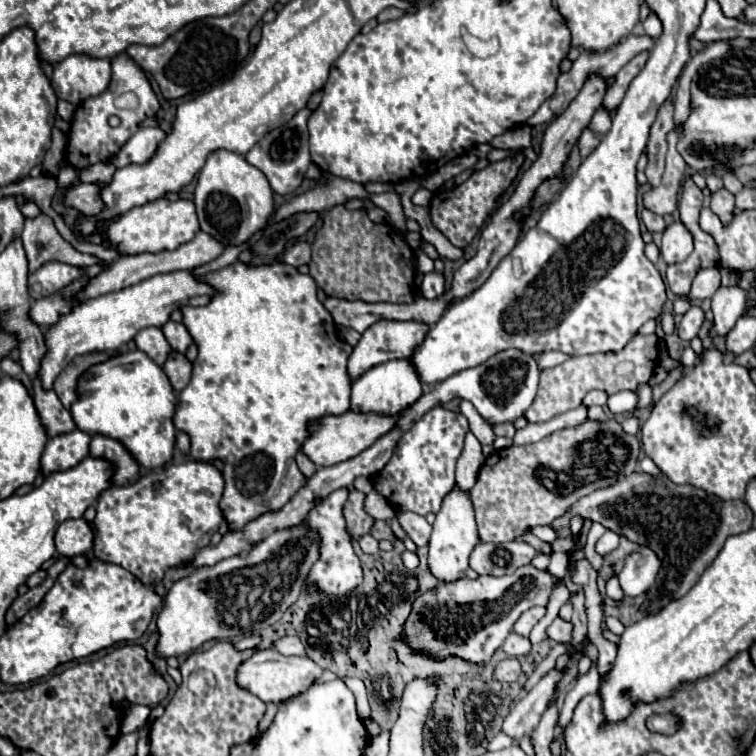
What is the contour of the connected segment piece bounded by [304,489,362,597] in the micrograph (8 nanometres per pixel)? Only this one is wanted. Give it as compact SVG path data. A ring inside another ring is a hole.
M348 489L332 491L304 519L304 523L308 523L312 529L318 531L320 545L322 545L320 559L316 561L316 565L310 571L310 583L314 583L326 595L336 595L336 597L350 593L352 589L356 589L356 585L362 583L362 567L360 567L358 557L354 555L352 537L346 533L346 525L344 525L344 517L342 517L342 507L346 503L346 497L348 497Z

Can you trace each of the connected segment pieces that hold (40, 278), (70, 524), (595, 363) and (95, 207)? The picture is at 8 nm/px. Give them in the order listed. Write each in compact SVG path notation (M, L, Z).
M48 261L46 265L42 265L42 269L36 269L34 273L28 275L30 297L42 299L54 295L60 289L64 289L70 281L80 277L80 273L82 273L80 267L72 267L62 261Z
M68 519L56 529L56 551L62 557L88 555L94 549L94 531L86 519Z
M638 335L620 353L596 353L596 355L584 355L584 357L570 357L552 369L544 369L540 373L540 387L538 387L536 399L526 411L526 419L530 423L544 423L560 413L576 409L586 397L586 393L592 389L600 389L606 395L614 395L618 391L638 393L638 387L642 383L650 383L650 377L654 375L654 369L658 365L656 361L658 355L660 355L658 337Z
M80 183L80 185L72 185L64 191L62 195L62 203L66 207L74 207L78 209L80 213L88 213L88 215L94 215L102 209L102 201L98 197L100 189L98 185L92 185L92 183Z

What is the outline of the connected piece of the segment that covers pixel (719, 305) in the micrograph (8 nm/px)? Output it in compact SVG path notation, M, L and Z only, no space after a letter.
M720 287L712 295L714 321L710 327L710 337L726 337L726 333L730 333L730 329L734 327L736 319L744 313L744 303L746 291L742 287Z

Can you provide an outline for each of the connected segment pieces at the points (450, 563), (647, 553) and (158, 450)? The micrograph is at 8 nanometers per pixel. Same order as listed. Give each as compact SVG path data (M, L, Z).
M454 487L454 491L444 499L442 509L436 513L434 531L430 537L430 553L428 553L430 573L440 583L442 581L450 583L450 581L458 581L458 579L466 577L468 559L470 559L470 553L474 551L478 541L480 541L480 537L478 537L478 527L474 521L474 509L470 505L470 499L466 493L458 491L458 487Z
M640 549L626 557L624 569L618 575L620 587L626 597L638 597L650 589L656 581L656 573L660 569L658 557L650 549Z
M130 351L90 367L82 375L78 393L78 401L70 407L70 413L80 431L90 435L100 433L122 441L146 469L160 467L172 459L176 433L172 417L178 409L178 393L174 393L162 367L146 353Z

